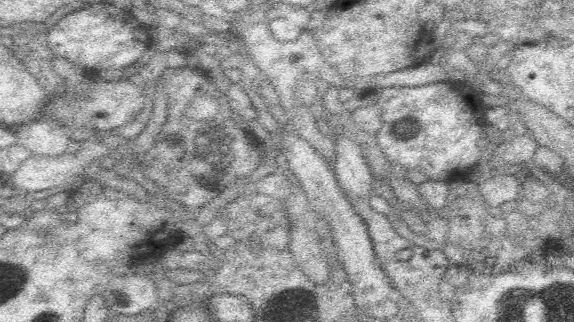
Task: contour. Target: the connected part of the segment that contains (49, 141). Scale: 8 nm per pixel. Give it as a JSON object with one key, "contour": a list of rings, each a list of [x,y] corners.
{"contour":[[[49,119],[32,120],[30,124],[23,124],[16,133],[17,143],[28,149],[32,157],[57,157],[65,152],[67,145],[75,136],[69,129],[63,131],[60,126],[50,126],[47,121]]]}

